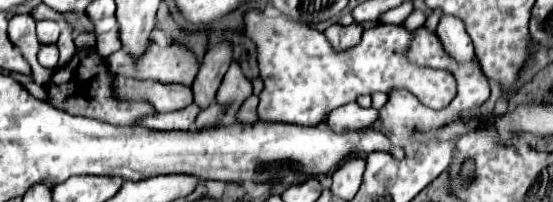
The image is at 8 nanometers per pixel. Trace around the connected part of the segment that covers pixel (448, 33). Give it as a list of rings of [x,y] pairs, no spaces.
[[[441,16],[437,26],[437,36],[445,48],[457,62],[471,62],[475,58],[475,48],[465,32],[465,24],[453,16]]]

